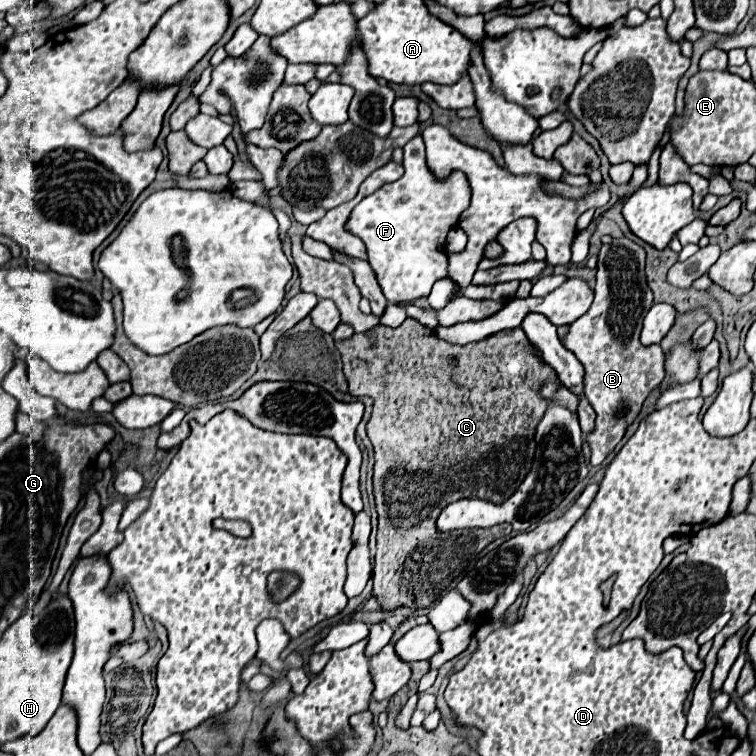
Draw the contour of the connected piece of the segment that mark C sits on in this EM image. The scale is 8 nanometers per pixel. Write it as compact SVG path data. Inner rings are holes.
M406 319L400 327L386 327L386 325L376 325L374 329L370 329L368 333L356 333L346 341L336 341L336 349L342 355L342 363L344 363L344 375L348 379L350 385L350 393L352 395L370 395L374 399L374 411L372 417L366 425L368 431L368 439L374 445L374 499L376 499L376 509L378 509L378 545L376 545L376 557L374 557L374 585L376 585L376 601L380 603L380 607L384 611L396 609L396 607L416 607L416 609L424 609L430 607L448 587L454 579L460 577L462 569L466 567L468 559L474 555L474 551L482 551L488 543L492 543L498 537L510 535L512 525L510 523L502 523L496 527L488 527L488 529L460 529L460 531L450 531L450 533L440 533L436 529L436 519L440 515L440 511L450 505L456 499L484 499L490 503L504 503L508 497L512 497L516 493L516 489L520 487L520 483L524 481L524 477L528 475L528 471L532 469L534 463L534 451L536 451L536 441L534 441L534 433L538 423L544 417L544 411L550 405L562 405L566 409L570 409L574 415L578 411L580 405L580 397L576 393L572 393L568 387L564 387L562 383L558 385L556 393L552 399L544 399L540 395L540 389L544 385L544 381L558 381L558 373L544 363L544 359L534 351L532 343L528 341L528 337L524 335L522 327L514 327L514 329L504 329L500 333L488 335L486 339L478 341L478 343L468 343L468 345L452 345L448 341L442 341L436 337L436 333L422 325L416 319ZM448 355L456 357L456 365L448 365Z

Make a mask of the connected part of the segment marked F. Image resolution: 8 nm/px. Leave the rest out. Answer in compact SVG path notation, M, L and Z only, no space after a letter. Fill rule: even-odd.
M414 137L404 145L406 173L376 193L364 197L348 219L348 231L358 235L368 249L368 261L378 277L388 303L406 303L428 297L436 279L446 277L446 235L458 225L460 215L470 205L470 181L464 173L452 171L446 179L436 179L426 163L424 141Z

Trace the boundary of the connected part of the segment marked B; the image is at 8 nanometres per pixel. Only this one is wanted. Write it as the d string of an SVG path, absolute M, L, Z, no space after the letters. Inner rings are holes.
M626 237L602 245L598 255L594 303L570 325L570 331L562 341L564 347L584 365L584 395L596 411L596 429L586 435L586 441L592 447L592 465L600 465L614 451L628 425L632 425L640 413L650 391L664 377L662 347L646 347L640 343L642 319L654 303L654 293L648 287L644 265L646 251Z

